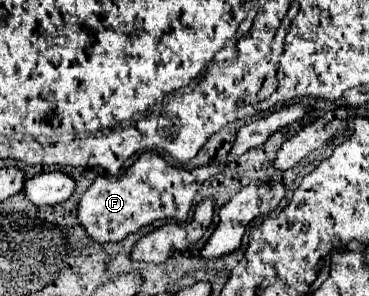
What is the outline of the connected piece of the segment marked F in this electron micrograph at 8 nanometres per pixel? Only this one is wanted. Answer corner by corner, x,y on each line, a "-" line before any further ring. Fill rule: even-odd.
144,152
136,164
124,172
124,178
110,180
100,176
94,180
80,200
78,220
96,242
124,240
128,234
134,234
160,218
186,220
198,188
212,174
216,174
216,166
184,170
166,162
158,152

